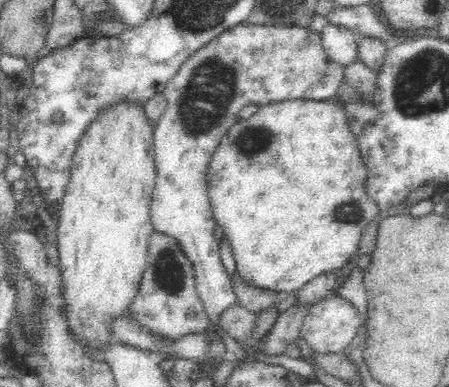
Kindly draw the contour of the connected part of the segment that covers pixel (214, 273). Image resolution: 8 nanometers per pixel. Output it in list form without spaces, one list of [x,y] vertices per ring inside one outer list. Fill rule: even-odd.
[[[242,23],[235,25],[234,27],[227,29],[225,32],[222,32],[218,37],[215,37],[212,41],[209,41],[206,45],[203,45],[200,49],[197,49],[193,54],[190,54],[190,57],[186,61],[182,62],[182,65],[178,68],[178,71],[168,80],[168,83],[165,85],[163,93],[167,98],[167,107],[163,115],[160,116],[160,120],[155,123],[155,169],[157,172],[155,178],[155,184],[153,189],[153,194],[151,197],[151,202],[149,205],[151,224],[154,227],[155,232],[162,233],[167,237],[172,238],[178,247],[182,250],[182,253],[186,256],[186,259],[190,261],[193,265],[193,270],[195,271],[195,286],[197,287],[197,292],[199,293],[200,299],[202,300],[206,315],[209,319],[208,327],[203,333],[206,340],[206,349],[203,353],[203,356],[197,360],[199,365],[207,367],[207,369],[214,369],[214,367],[220,366],[225,360],[226,357],[226,345],[224,345],[224,339],[220,335],[220,317],[222,313],[230,307],[237,303],[236,292],[234,292],[234,285],[232,283],[232,277],[224,269],[222,260],[220,259],[220,248],[218,241],[214,236],[214,226],[216,225],[213,211],[210,205],[209,193],[207,191],[208,182],[207,182],[207,169],[208,163],[212,157],[212,152],[218,147],[218,144],[221,143],[222,137],[226,135],[228,127],[226,123],[236,123],[236,119],[240,117],[240,109],[248,103],[252,103],[256,106],[266,105],[272,103],[272,101],[288,101],[293,99],[307,99],[313,101],[323,101],[323,100],[334,100],[340,82],[343,80],[343,69],[342,64],[332,61],[330,56],[326,53],[324,46],[321,44],[320,34],[314,33],[309,27],[294,24],[294,25],[250,25],[250,23]]]

